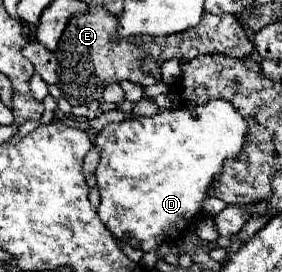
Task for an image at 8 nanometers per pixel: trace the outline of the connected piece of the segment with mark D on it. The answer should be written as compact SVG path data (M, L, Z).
M213 99L193 109L165 109L155 117L135 117L123 123L109 123L95 139L101 149L101 159L95 171L97 187L101 191L101 205L97 209L99 219L119 241L145 253L165 241L177 239L201 213L201 203L207 197L211 181L221 173L223 161L241 153L245 133L247 121L225 99Z

